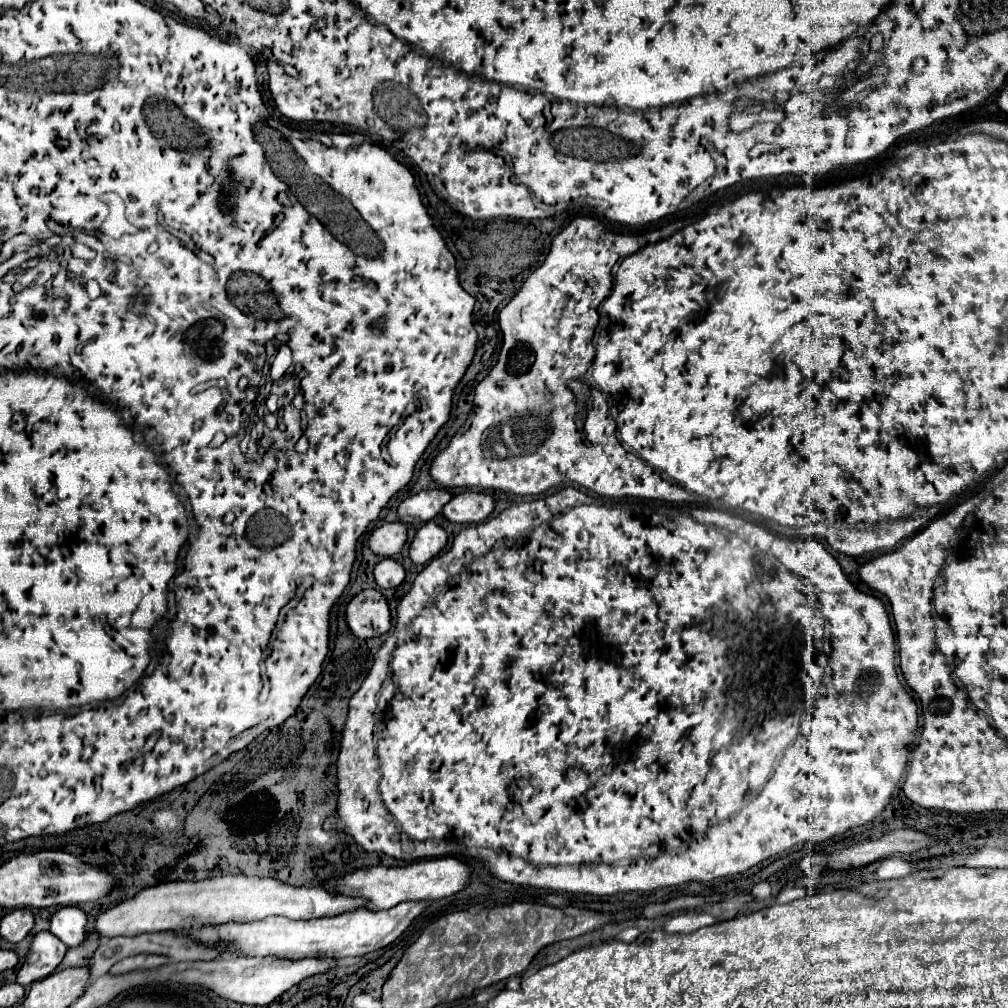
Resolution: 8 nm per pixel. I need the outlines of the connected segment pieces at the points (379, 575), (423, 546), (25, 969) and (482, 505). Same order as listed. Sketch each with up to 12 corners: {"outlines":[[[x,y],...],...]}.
{"outlines":[[[384,558],[374,578],[380,588],[396,588],[406,570],[400,562]],[[428,522],[410,544],[410,560],[426,564],[448,544],[446,530]],[[52,932],[34,936],[16,982],[28,986],[58,968],[68,948]],[[484,492],[456,494],[442,510],[450,522],[480,524],[496,502]]]}

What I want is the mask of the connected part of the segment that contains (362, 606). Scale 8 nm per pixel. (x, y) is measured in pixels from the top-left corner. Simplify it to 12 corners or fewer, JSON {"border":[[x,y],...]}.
{"border":[[378,590],[350,600],[346,622],[358,638],[392,628],[388,600]]}

